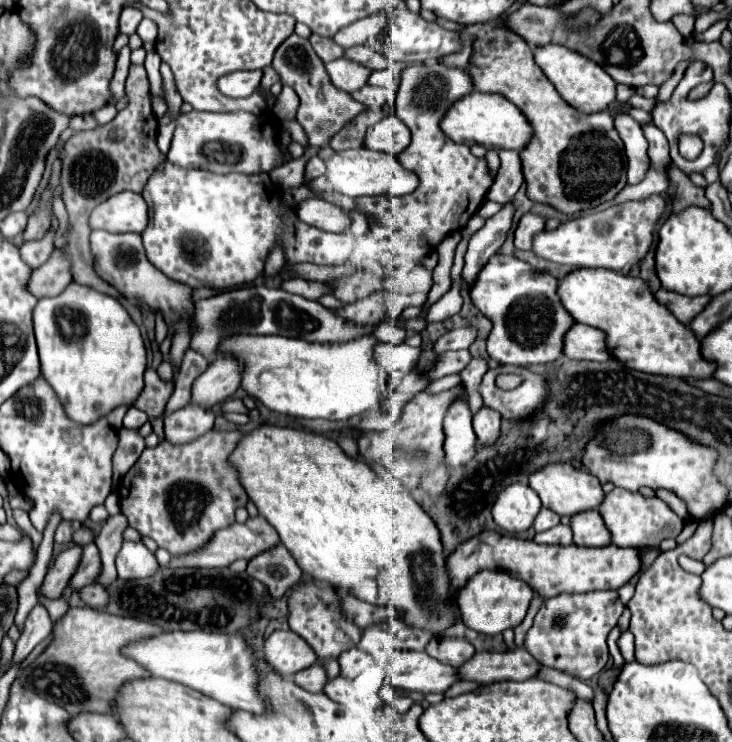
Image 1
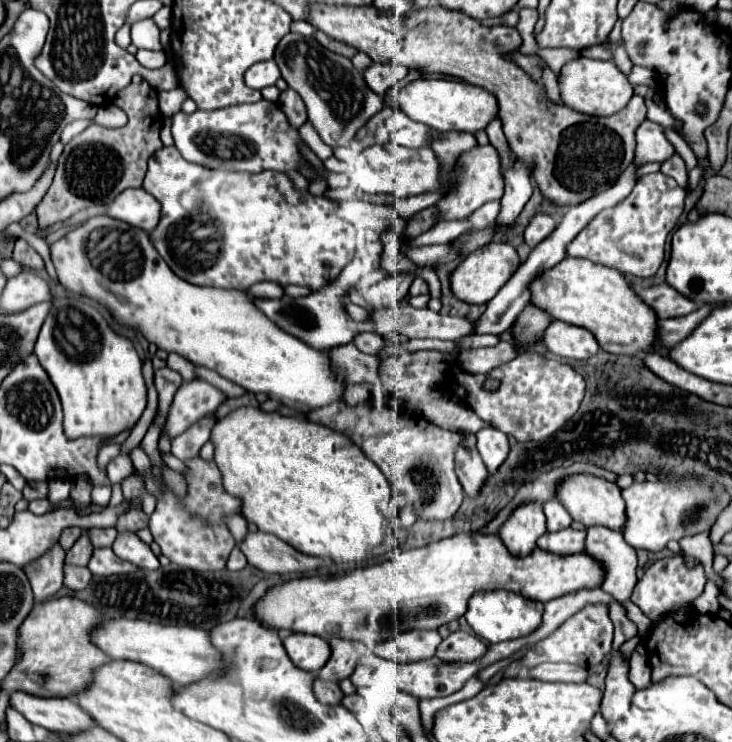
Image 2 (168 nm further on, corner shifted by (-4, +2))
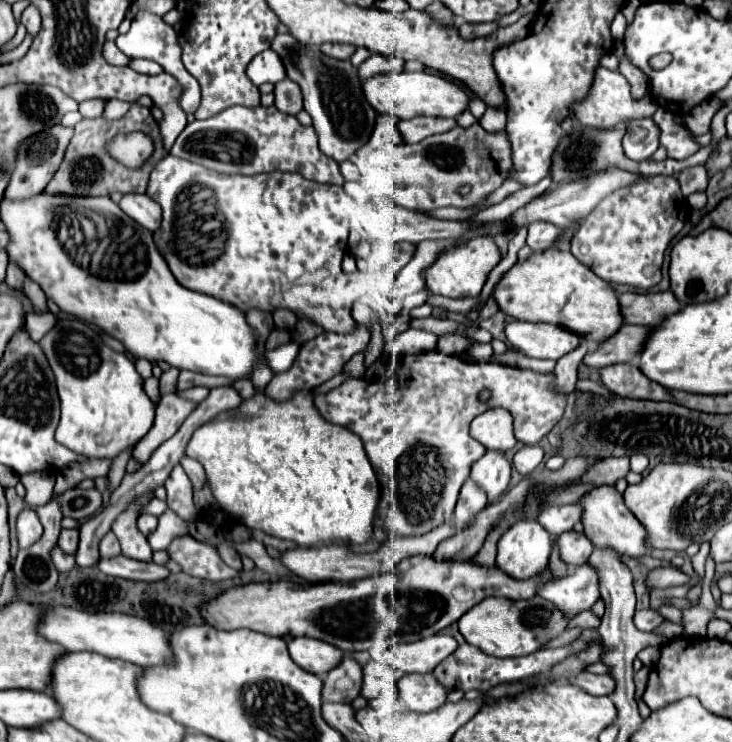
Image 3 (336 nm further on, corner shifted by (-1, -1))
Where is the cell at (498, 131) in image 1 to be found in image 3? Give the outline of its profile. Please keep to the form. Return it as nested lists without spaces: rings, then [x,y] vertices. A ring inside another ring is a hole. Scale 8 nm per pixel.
[[[403,71],[403,73],[377,73],[373,77],[367,77],[361,81],[365,99],[377,113],[389,113],[397,119],[409,119],[409,117],[457,117],[463,113],[469,105],[469,93],[439,75],[427,73],[427,71]]]

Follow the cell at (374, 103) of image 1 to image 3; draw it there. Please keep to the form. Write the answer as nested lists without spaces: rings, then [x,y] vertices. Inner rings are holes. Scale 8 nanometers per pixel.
[[[369,57],[361,67],[359,67],[359,73],[361,77],[369,77],[373,73],[383,73],[383,71],[403,71],[405,67],[405,61],[403,59],[397,59],[397,57]]]

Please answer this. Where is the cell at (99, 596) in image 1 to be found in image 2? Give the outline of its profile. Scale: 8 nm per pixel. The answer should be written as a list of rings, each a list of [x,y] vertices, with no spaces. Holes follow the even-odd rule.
[[[64,566],[64,584],[70,588],[70,590],[84,590],[88,588],[90,580],[92,580],[92,574],[88,568],[74,568],[74,566]]]

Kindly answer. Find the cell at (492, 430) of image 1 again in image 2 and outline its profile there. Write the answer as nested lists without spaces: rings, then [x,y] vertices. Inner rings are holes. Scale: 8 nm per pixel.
[[[486,426],[476,434],[476,438],[478,438],[478,452],[488,472],[494,474],[498,466],[504,462],[504,458],[508,456],[508,450],[510,450],[508,436],[494,426]]]

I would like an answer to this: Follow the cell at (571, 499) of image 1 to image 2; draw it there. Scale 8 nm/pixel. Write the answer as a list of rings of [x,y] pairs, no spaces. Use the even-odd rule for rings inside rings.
[[[592,474],[566,476],[556,486],[556,500],[568,510],[572,520],[582,522],[584,526],[610,526],[612,530],[620,530],[624,524],[624,500],[620,496],[620,488],[604,478]]]

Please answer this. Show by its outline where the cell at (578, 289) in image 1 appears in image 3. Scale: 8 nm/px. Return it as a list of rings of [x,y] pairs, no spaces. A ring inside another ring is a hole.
[[[557,247],[531,253],[529,259],[517,261],[493,287],[491,297],[497,301],[499,309],[513,319],[561,325],[595,343],[605,341],[605,337],[611,337],[623,325],[617,293],[611,285],[577,261],[571,251]]]

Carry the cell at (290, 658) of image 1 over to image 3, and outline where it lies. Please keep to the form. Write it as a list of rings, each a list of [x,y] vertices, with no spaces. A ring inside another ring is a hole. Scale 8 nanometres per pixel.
[[[309,637],[291,639],[289,653],[301,669],[315,673],[315,675],[325,675],[343,659],[343,651],[337,649],[335,645],[329,645],[329,643],[317,641],[317,639],[309,639]]]

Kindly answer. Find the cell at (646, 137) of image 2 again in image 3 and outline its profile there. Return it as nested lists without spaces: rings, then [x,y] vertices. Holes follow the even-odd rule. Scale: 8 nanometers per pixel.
[[[657,109],[657,113],[653,115],[653,119],[657,121],[659,129],[661,129],[661,145],[667,147],[669,157],[673,159],[687,159],[689,155],[697,153],[701,149],[701,145],[695,141],[695,135],[679,125],[675,121],[675,115],[669,109]]]

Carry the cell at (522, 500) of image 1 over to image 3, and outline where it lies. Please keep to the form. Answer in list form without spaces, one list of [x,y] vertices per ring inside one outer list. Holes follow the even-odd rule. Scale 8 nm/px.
[[[517,521],[499,539],[497,567],[513,579],[533,579],[549,565],[551,535],[537,521]]]

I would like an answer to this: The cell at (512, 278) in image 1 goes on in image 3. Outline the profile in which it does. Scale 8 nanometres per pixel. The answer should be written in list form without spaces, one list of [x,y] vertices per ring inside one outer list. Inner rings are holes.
[[[475,237],[467,243],[457,243],[449,249],[445,249],[445,253],[437,255],[435,263],[423,271],[425,287],[433,295],[443,295],[443,297],[451,297],[451,299],[477,297],[481,287],[487,281],[487,275],[499,261],[501,261],[501,255],[491,237]]]

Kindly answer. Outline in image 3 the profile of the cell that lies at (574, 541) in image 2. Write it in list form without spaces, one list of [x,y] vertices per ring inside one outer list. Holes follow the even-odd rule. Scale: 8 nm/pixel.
[[[565,531],[559,535],[559,549],[561,549],[561,559],[573,567],[579,567],[587,563],[587,559],[593,553],[593,545],[585,537],[585,533],[579,531]]]

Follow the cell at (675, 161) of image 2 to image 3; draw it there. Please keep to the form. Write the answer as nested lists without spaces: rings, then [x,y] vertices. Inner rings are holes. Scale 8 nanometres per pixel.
[[[689,167],[679,173],[679,185],[683,191],[683,197],[689,197],[691,193],[705,191],[707,189],[707,171],[705,167]]]

